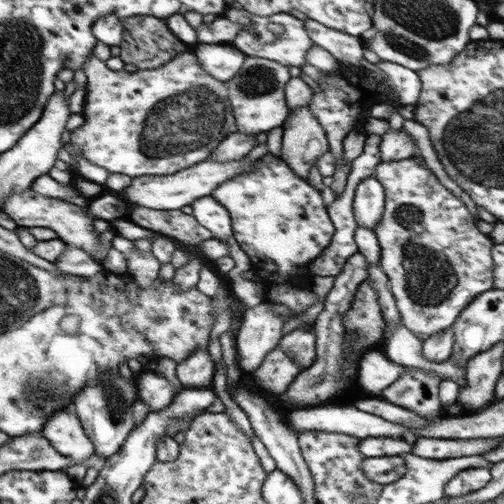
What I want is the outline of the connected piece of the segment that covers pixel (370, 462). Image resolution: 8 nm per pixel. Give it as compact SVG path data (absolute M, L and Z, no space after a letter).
M381 456L365 458L361 462L361 469L366 478L378 484L387 485L396 482L403 474L406 474L405 460L400 456Z

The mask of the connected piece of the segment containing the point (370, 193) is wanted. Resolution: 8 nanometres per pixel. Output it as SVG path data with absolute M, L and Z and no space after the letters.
M373 175L356 187L353 198L353 215L357 226L374 231L385 209L385 190Z

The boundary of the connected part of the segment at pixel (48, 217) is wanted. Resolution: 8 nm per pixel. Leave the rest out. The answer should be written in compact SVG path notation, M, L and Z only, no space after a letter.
M30 188L24 192L15 192L7 196L2 211L16 222L18 228L34 228L34 226L51 228L56 232L58 238L85 250L92 258L97 253L100 233L94 229L94 218L86 216L86 210L80 206L56 198L46 198Z

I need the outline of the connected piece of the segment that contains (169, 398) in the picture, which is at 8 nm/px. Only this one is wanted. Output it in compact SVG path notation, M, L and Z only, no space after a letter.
M143 370L136 377L139 401L145 405L147 412L160 412L174 401L176 389L170 385L170 380L147 370Z

